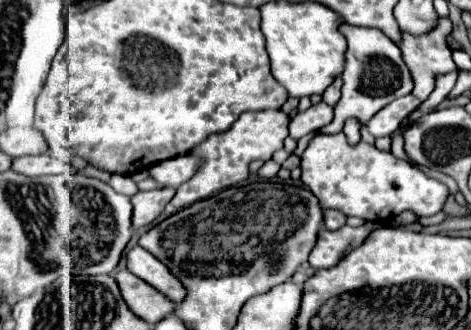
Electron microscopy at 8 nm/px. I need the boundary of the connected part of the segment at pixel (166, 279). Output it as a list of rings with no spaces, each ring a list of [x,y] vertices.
[[[135,246],[129,250],[127,268],[135,276],[143,278],[153,288],[157,288],[159,292],[163,292],[165,296],[175,300],[177,304],[181,304],[181,300],[185,300],[185,286],[169,272],[169,268],[165,268],[165,264],[161,264],[161,260],[157,260],[145,248]]]

